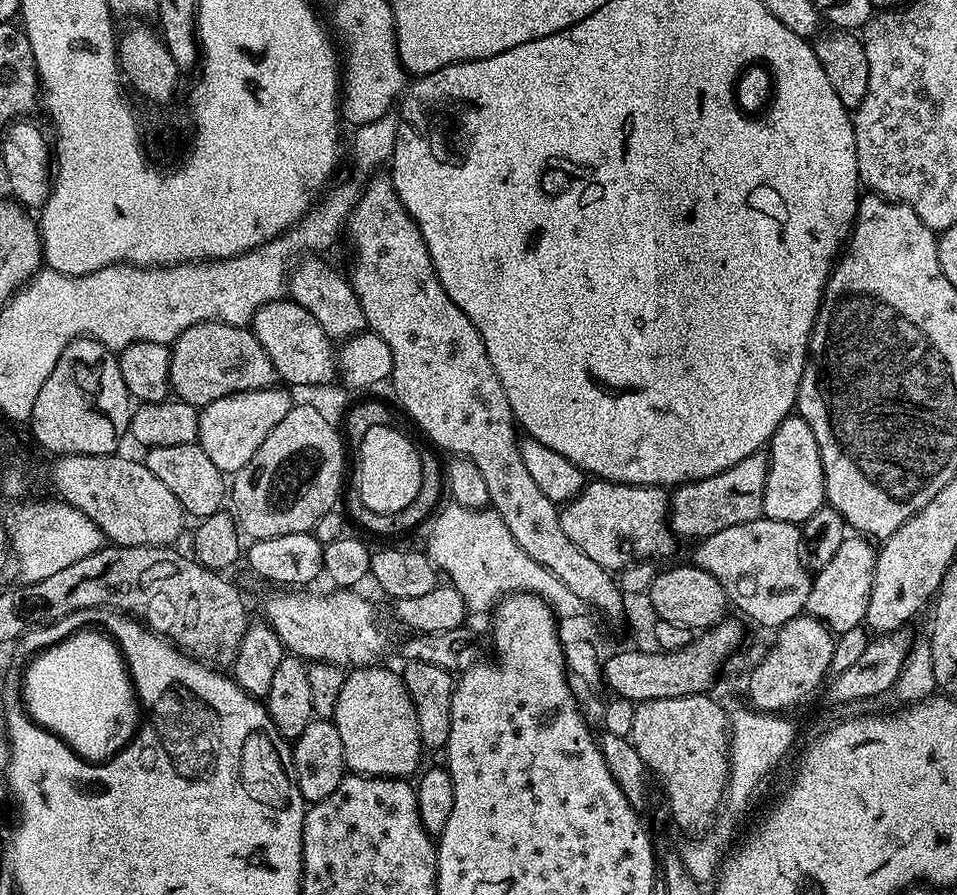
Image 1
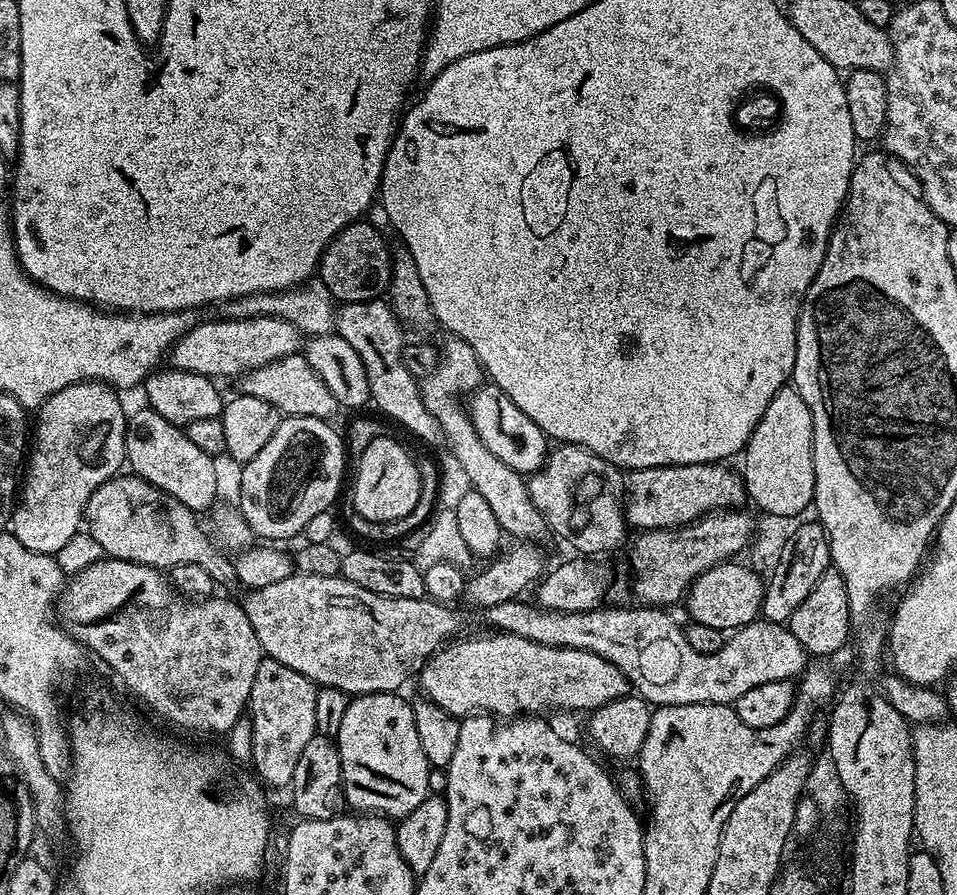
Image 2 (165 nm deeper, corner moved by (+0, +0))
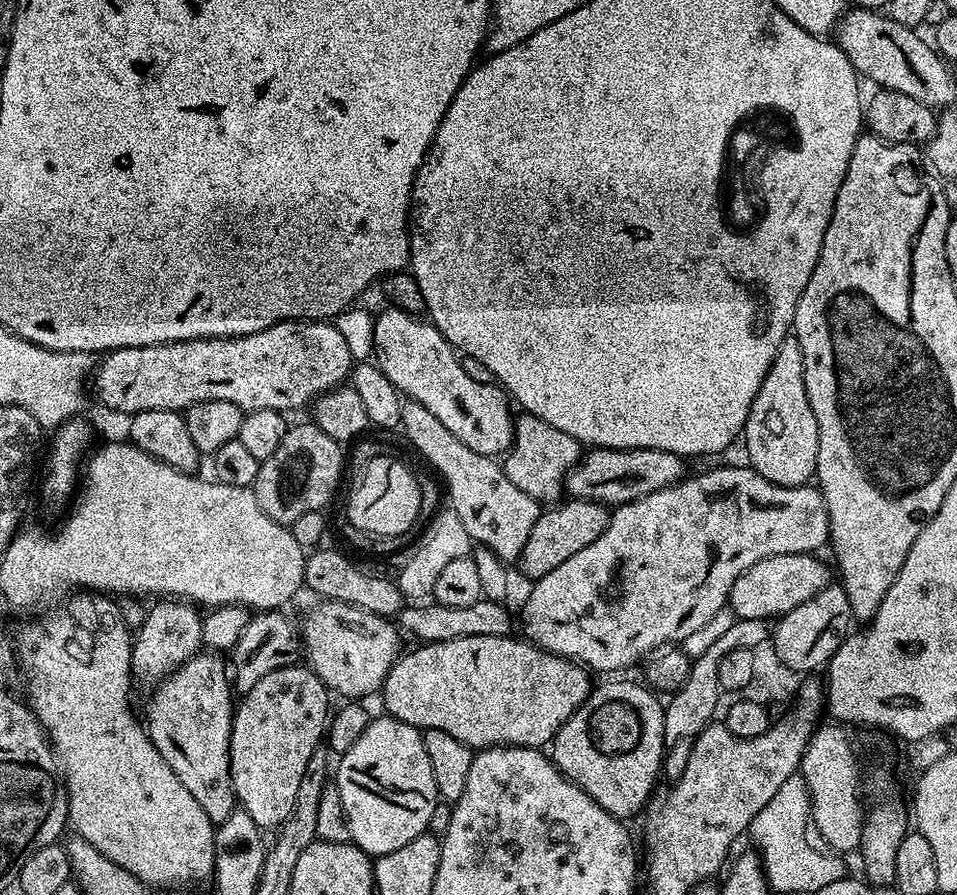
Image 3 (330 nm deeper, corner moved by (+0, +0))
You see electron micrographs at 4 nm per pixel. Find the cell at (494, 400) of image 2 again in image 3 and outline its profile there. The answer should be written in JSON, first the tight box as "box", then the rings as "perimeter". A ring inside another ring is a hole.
{"box":[373,306,514,458],"perimeter":[[[388,306],[381,316],[377,315],[374,319],[373,349],[377,357],[380,355],[380,371],[386,374],[386,378],[390,378],[397,392],[426,406],[426,410],[430,410],[430,414],[434,414],[434,418],[438,418],[438,422],[442,422],[442,426],[446,426],[446,430],[450,430],[454,438],[466,442],[470,450],[483,456],[496,458],[508,451],[512,444],[514,423],[514,412],[508,409],[509,397],[497,383],[483,385],[474,382],[473,378],[468,378],[460,365],[461,357],[427,319],[417,318],[398,307]]]}

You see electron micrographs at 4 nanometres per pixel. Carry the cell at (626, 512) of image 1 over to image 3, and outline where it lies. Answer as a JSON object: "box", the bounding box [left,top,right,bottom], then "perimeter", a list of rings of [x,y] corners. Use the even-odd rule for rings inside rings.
{"box":[502,412,582,502],"perimeter":[[[524,412],[515,417],[512,444],[508,451],[503,453],[502,467],[506,478],[510,478],[510,482],[514,482],[518,490],[522,490],[522,494],[530,494],[530,498],[538,502],[556,502],[565,495],[566,477],[580,461],[581,455],[582,445],[579,440],[570,438],[570,434],[550,426],[550,422],[542,422],[542,418]]]}

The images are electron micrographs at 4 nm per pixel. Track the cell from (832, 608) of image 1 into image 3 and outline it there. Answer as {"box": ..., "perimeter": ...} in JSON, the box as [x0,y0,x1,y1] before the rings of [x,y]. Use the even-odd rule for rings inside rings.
{"box":[770,582,853,674],"perimeter":[[[832,582],[814,594],[810,602],[802,602],[802,606],[794,606],[794,610],[779,617],[770,639],[782,663],[801,674],[812,674],[815,668],[823,669],[827,665],[838,646],[842,646],[842,642],[850,635],[853,624],[850,598],[846,598],[843,586]]]}

